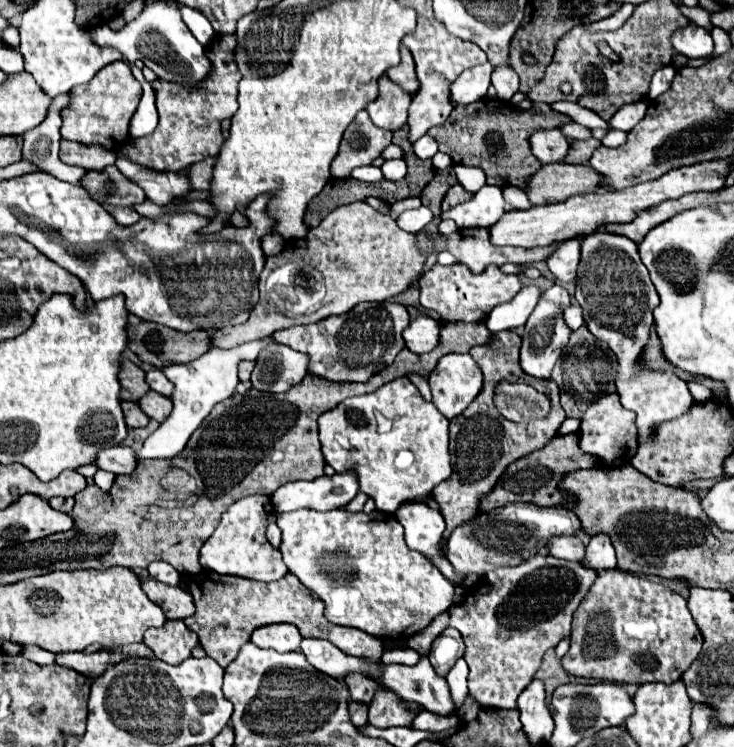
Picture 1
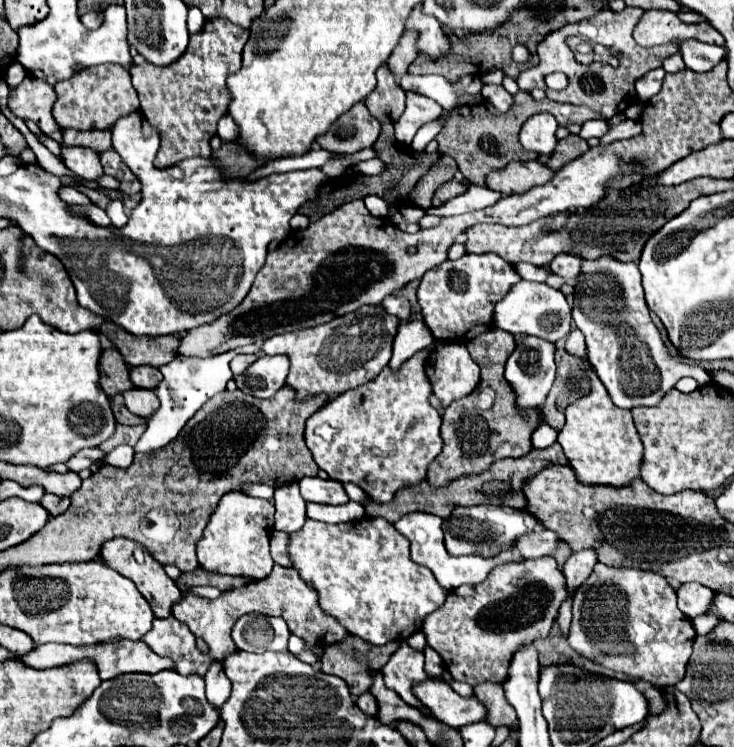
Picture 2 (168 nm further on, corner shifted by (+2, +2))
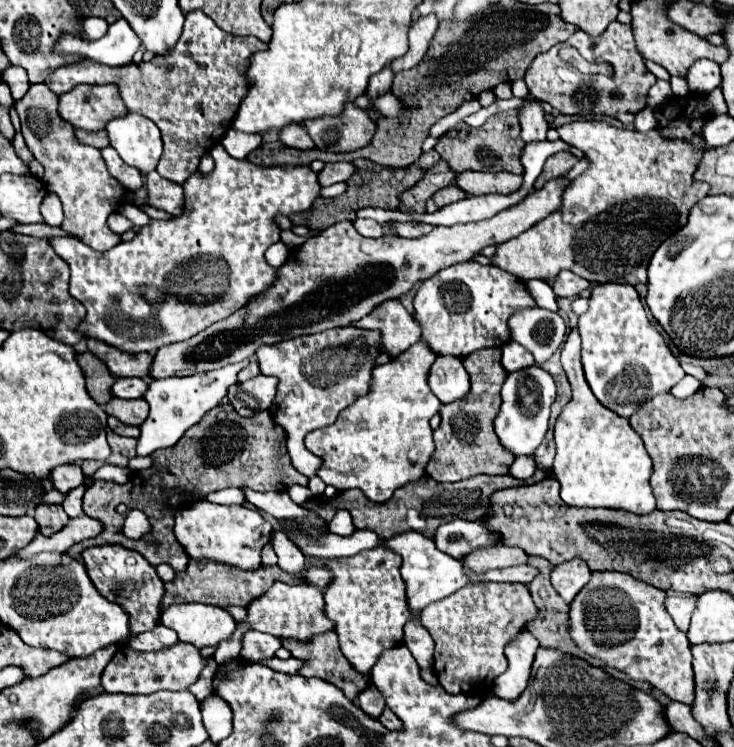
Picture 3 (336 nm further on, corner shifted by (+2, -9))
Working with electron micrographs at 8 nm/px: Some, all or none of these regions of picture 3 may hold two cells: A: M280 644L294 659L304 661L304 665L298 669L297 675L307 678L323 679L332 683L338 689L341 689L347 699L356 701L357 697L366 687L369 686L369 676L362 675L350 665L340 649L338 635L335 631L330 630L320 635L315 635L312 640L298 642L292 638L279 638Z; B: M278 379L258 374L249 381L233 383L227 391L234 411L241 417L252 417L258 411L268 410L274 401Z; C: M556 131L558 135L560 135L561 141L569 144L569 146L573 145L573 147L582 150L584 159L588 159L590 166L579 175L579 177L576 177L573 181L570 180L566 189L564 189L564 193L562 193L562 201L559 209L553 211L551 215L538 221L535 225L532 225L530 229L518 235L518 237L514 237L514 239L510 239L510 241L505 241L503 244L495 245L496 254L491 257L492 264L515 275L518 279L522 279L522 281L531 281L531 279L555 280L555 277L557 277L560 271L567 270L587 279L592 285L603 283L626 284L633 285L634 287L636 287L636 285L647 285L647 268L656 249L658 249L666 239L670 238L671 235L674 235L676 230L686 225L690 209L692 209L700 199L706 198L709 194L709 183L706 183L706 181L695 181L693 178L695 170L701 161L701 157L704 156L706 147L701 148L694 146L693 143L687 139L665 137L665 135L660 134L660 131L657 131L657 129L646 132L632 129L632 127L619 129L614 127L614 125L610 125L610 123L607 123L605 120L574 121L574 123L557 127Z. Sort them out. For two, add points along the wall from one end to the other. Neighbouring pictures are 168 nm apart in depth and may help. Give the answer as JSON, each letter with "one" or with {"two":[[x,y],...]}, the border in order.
{"A":"one","B":"one","C":"one"}

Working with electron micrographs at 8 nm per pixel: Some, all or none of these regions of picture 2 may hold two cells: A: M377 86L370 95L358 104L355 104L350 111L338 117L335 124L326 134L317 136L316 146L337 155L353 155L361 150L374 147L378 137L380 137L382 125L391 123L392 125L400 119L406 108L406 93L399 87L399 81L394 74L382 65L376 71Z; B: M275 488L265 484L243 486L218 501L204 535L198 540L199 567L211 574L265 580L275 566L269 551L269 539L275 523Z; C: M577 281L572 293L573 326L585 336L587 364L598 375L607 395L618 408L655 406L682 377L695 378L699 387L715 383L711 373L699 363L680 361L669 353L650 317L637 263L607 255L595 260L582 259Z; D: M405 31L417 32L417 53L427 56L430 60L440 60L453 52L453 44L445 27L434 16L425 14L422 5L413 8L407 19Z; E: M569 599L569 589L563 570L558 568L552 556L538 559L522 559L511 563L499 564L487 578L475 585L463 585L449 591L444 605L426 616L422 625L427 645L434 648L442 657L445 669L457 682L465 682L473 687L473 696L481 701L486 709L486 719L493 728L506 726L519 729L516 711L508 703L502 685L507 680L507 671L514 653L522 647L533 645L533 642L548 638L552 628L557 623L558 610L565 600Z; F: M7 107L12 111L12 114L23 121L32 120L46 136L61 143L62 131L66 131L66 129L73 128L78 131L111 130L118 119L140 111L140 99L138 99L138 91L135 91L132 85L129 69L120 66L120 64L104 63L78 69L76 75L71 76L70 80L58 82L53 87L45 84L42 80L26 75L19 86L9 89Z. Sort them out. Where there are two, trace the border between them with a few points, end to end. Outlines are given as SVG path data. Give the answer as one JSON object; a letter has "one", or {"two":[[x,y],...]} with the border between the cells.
{"A":{"two":[[363,101],[367,109],[382,124]]},"B":{"two":[[239,491],[265,498],[273,504]]},"C":"one","D":"one","E":{"two":[[501,686],[495,682],[484,681],[473,687]]},"F":{"two":[[53,87],[56,99],[52,106],[52,117],[63,130]]}}

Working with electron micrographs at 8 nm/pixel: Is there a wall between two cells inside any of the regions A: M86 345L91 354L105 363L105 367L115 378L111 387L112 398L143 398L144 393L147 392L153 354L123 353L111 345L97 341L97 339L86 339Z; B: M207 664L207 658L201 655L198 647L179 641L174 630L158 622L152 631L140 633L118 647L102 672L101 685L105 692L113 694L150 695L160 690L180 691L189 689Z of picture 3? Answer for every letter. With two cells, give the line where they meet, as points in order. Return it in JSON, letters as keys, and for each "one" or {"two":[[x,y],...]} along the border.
{"A":{"two":[[115,378],[128,376],[147,378]]},"B":{"two":[[179,641],[165,649],[151,651],[134,650],[126,645]]}}

